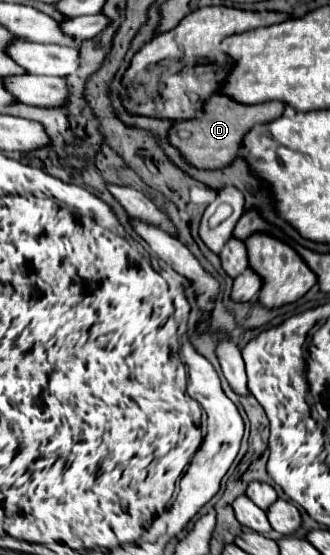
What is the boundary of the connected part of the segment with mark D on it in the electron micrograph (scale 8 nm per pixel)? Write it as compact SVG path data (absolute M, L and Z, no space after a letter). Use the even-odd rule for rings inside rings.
M213 95L209 101L205 101L205 109L193 119L193 121L181 121L175 123L169 129L169 143L179 149L181 157L195 169L221 169L227 167L233 157L237 157L237 149L241 149L243 135L259 125L273 121L275 117L281 117L285 111L285 105L279 101L269 101L269 103L257 103L257 105L239 105L231 101L229 97Z

